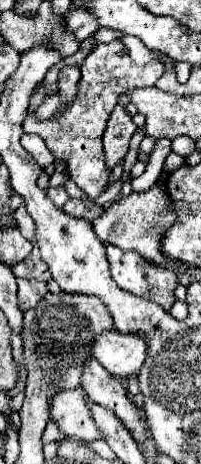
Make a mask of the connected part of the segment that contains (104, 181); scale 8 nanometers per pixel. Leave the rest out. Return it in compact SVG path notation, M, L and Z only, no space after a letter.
M112 41L112 43L100 43L92 49L92 53L84 59L82 67L82 77L78 83L78 95L72 101L72 105L66 107L66 113L60 117L54 115L50 119L40 121L34 111L28 111L22 123L24 133L36 133L44 139L46 147L54 153L56 159L70 163L70 179L84 189L84 193L90 199L98 199L106 185L110 183L112 171L106 167L104 161L104 149L102 149L102 133L106 129L106 121L116 107L118 95L124 93L124 89L134 89L134 87L146 87L146 85L156 85L156 81L164 75L164 63L160 61L150 61L146 65L136 65L128 49L124 47L122 41Z

